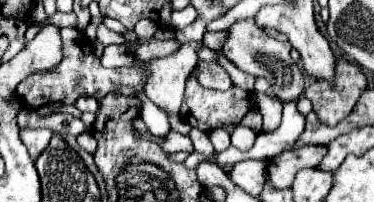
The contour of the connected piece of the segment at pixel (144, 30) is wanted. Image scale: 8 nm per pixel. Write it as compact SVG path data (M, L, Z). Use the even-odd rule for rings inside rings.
M139 20L133 30L139 38L153 38L153 34L157 32L157 24L151 20Z

